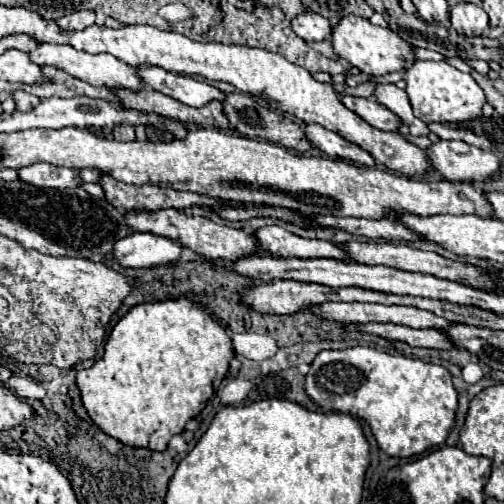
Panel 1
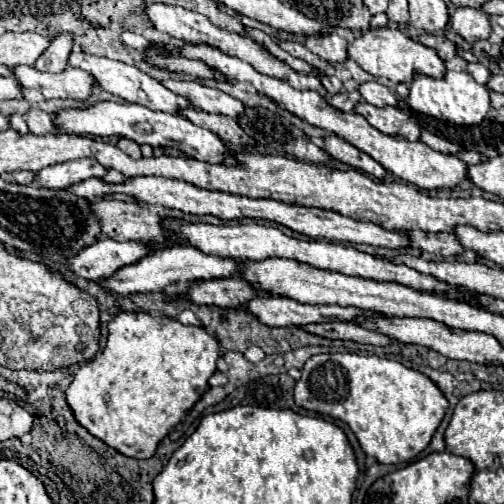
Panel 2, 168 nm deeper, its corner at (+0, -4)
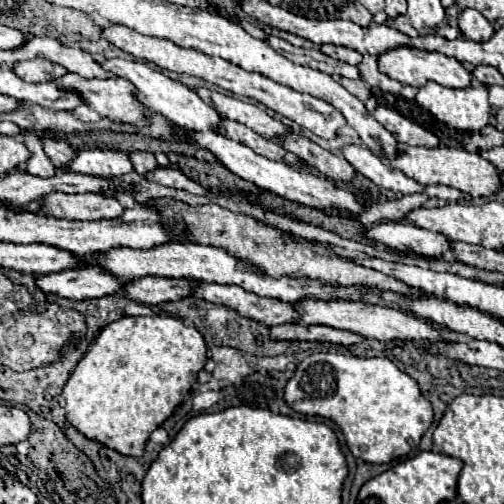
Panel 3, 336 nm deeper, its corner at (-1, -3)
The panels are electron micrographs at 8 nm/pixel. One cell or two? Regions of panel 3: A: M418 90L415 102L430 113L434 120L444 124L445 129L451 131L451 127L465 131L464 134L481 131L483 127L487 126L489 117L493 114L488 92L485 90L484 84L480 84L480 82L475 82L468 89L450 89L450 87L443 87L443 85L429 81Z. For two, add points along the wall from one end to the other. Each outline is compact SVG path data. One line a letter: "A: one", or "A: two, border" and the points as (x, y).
A: one

